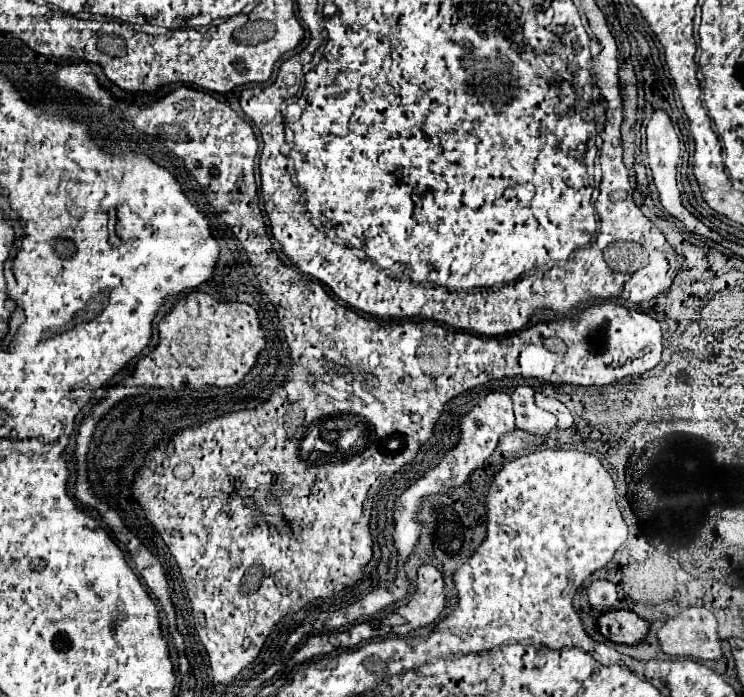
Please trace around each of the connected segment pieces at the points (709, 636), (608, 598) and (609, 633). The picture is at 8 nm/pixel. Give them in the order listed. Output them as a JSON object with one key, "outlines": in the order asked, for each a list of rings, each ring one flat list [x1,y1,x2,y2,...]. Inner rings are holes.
{"outlines":[[[688,608,668,618,656,632,660,648,670,656,720,660,720,640,716,634,716,616,706,608]],[[594,580,590,586,588,586,588,600,592,606,596,608,602,608,602,610,610,610,614,606,618,598,618,592,616,592,616,586,608,580]],[[610,610,596,620,596,630,614,644,638,644,648,634,648,622,628,610]]]}

